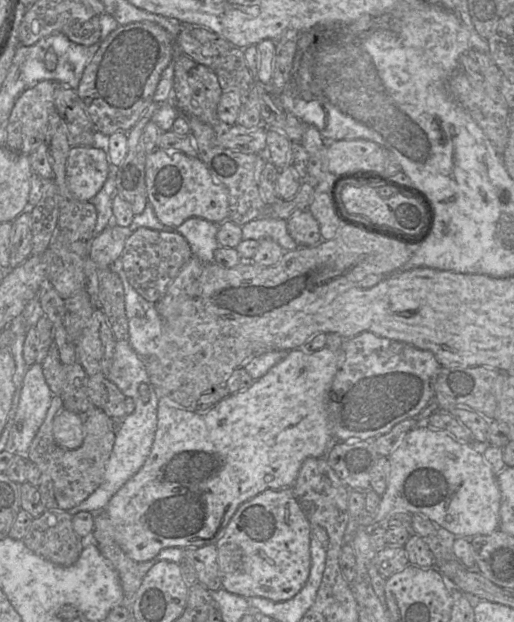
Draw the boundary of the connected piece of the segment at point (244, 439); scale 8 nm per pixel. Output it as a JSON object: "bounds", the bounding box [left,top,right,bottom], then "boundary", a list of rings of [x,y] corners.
{"bounds":[102,347,342,562],"boundary":[[[325,347],[315,352],[304,352],[297,348],[289,351],[285,359],[273,366],[263,377],[254,381],[250,388],[230,394],[207,411],[179,409],[174,407],[174,404],[177,403],[170,398],[160,397],[157,408],[157,429],[148,458],[142,468],[120,488],[106,508],[102,510],[110,519],[113,526],[113,537],[123,551],[135,562],[147,562],[165,548],[188,549],[216,544],[241,504],[265,490],[292,488],[303,462],[309,457],[326,457],[331,444],[335,441],[328,421],[328,394],[341,363],[342,349],[331,350]]]}

